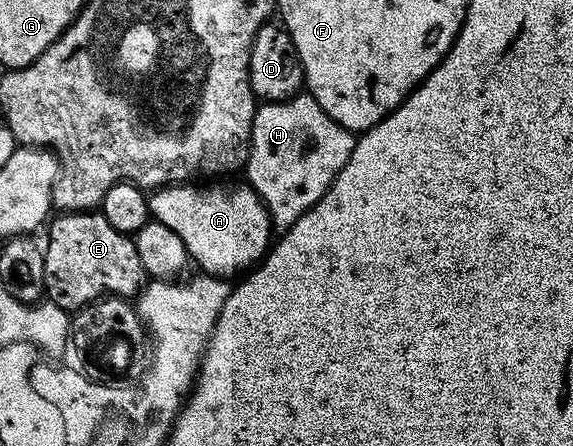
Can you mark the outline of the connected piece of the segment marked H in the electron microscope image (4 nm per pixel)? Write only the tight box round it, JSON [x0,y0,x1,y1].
[246,93,356,228]

